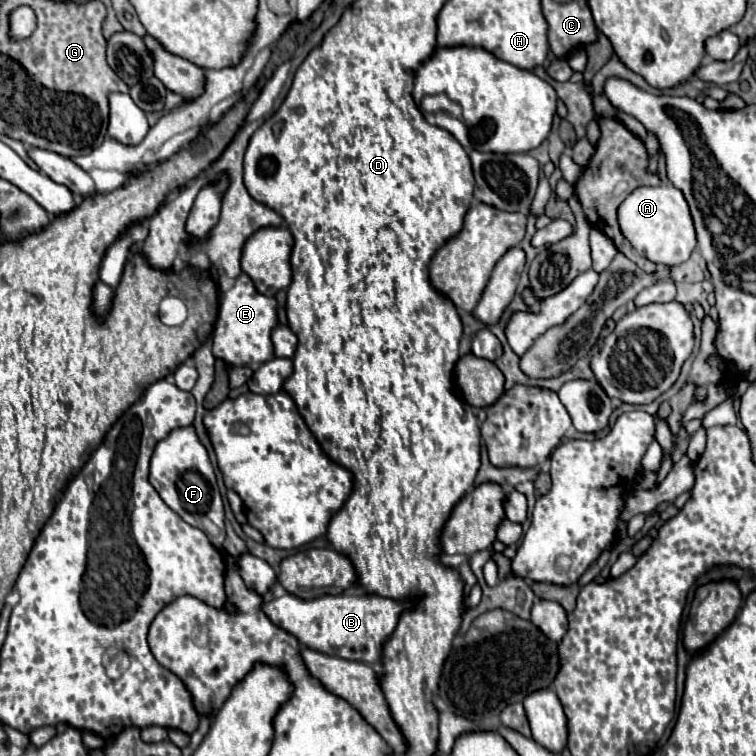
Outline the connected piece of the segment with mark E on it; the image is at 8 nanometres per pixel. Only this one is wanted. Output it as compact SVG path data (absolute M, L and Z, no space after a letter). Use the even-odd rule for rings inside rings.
M240 274L234 282L234 286L222 294L220 310L214 326L214 356L224 360L232 366L260 366L266 360L274 356L272 350L272 328L278 324L276 316L276 298L272 296L260 296L254 288L254 282L248 278L248 274Z

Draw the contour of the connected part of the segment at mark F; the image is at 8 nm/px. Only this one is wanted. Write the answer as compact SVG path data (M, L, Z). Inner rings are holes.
M182 426L172 430L166 438L156 444L154 456L150 460L150 484L158 490L162 500L182 516L190 526L200 528L204 532L206 524L214 524L218 530L226 530L224 526L224 504L218 492L214 468L208 458L208 450L198 440L194 426Z

